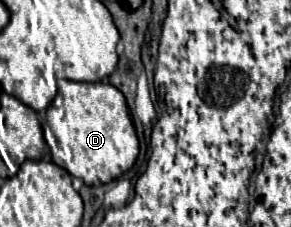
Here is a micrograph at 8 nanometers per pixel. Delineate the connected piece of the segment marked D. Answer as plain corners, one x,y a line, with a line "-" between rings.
68,79
58,81
58,93
64,99
58,95
46,115
50,129
58,139
58,145
68,155
64,157
64,169
74,177
80,177
86,185
104,185
126,173
134,165
140,153
140,145
124,95
110,83
76,82

